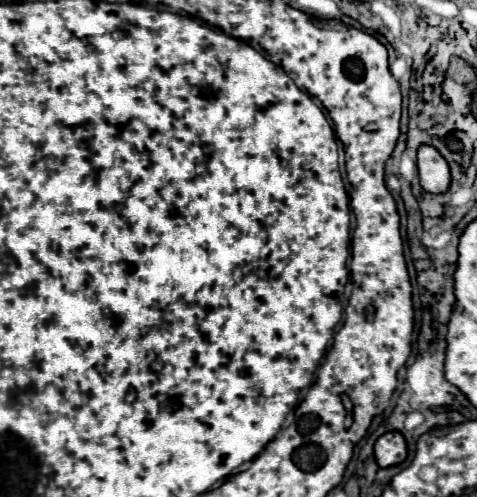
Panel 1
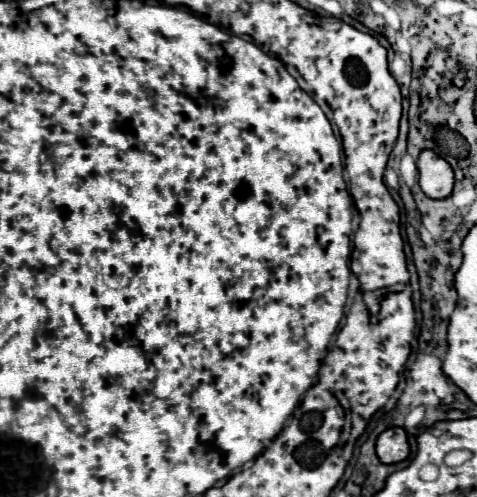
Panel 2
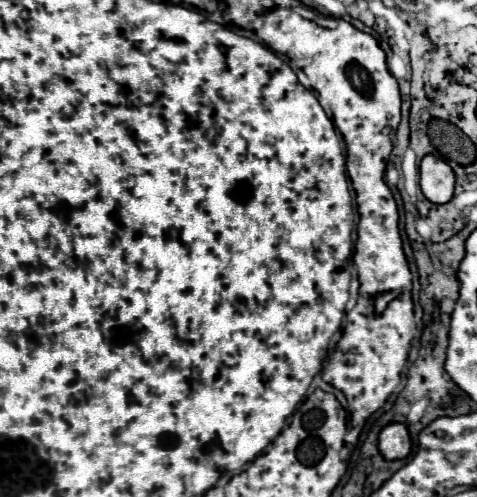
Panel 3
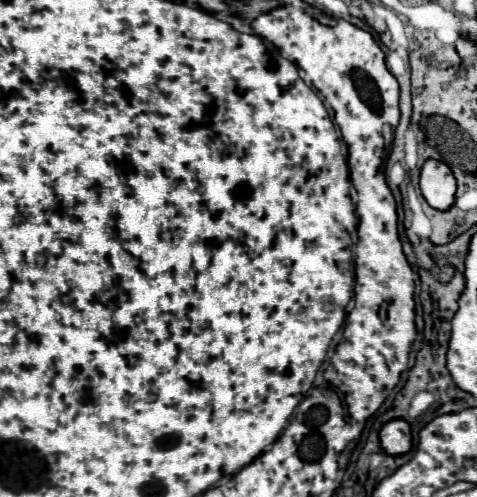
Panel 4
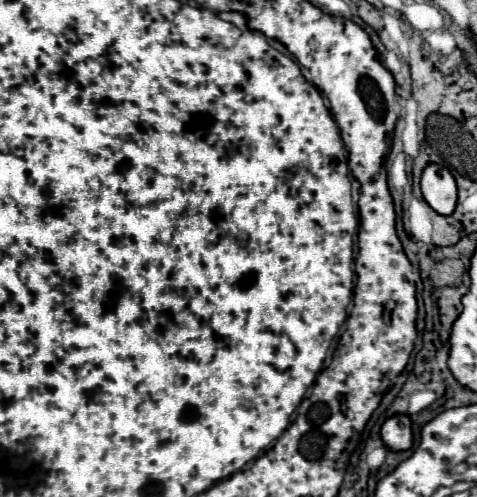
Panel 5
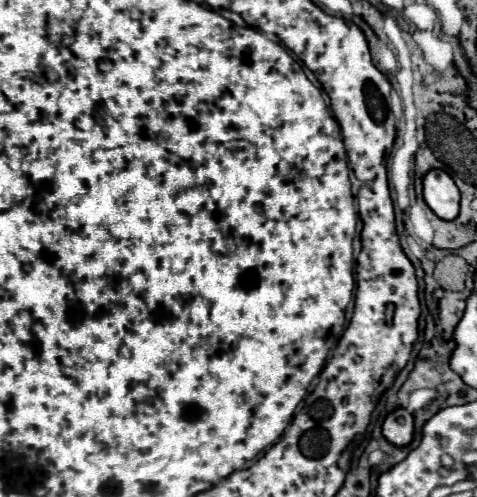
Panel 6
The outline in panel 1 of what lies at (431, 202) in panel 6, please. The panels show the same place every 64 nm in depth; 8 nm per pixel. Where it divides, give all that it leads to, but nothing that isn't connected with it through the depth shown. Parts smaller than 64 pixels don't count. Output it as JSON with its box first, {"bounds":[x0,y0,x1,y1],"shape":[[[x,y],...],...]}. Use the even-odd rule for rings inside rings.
{"bounds":[418,146,450,194],"shape":[[[420,146],[418,150],[420,186],[430,194],[444,194],[450,188],[450,168],[440,152],[432,146]]]}

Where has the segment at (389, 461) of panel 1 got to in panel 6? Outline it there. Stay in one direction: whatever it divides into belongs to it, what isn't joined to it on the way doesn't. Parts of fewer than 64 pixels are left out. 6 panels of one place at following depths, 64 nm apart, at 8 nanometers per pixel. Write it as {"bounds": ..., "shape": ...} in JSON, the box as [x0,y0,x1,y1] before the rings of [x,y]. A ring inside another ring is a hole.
{"bounds":[382,408,414,446],"shape":[[[396,408],[388,414],[382,426],[382,434],[396,446],[406,446],[414,434],[414,416],[406,408]]]}

